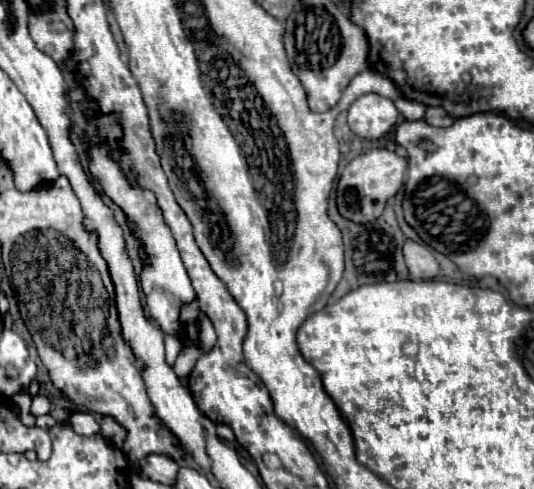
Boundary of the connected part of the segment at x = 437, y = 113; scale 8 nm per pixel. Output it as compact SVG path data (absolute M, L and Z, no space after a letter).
M428 106L426 108L426 114L424 114L424 120L430 124L430 126L450 126L452 124L452 118L448 116L448 112L440 106Z

